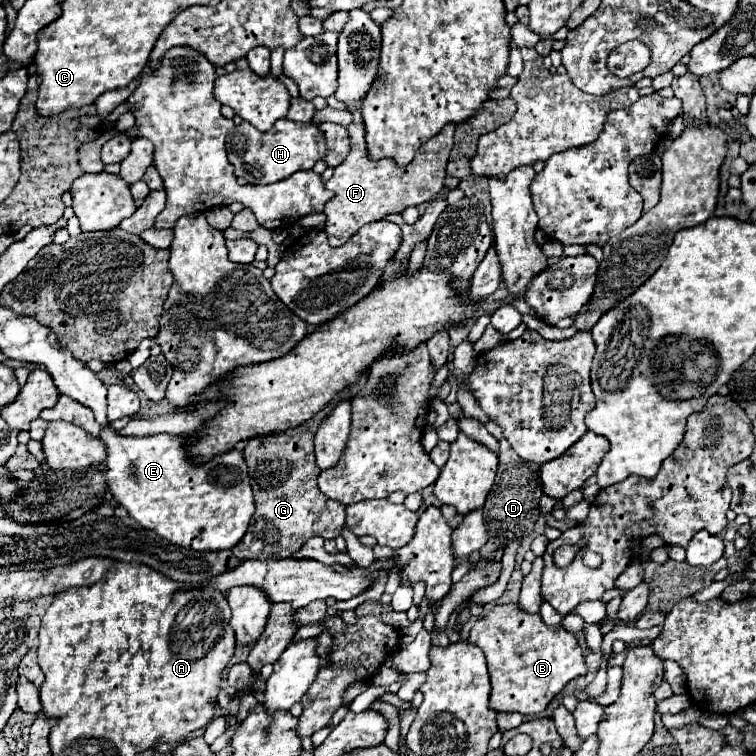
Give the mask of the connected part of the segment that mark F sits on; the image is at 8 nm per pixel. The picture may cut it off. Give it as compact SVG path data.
M352 122L348 126L350 136L350 154L342 164L334 168L332 178L326 182L326 188L334 190L334 198L326 202L326 234L328 244L340 246L352 234L356 234L364 224L382 220L390 212L402 212L408 206L418 206L422 202L434 200L444 188L446 178L446 162L452 150L454 124L446 124L438 136L432 136L422 148L416 152L414 160L406 166L398 166L394 160L370 160L366 142L364 142L364 124Z

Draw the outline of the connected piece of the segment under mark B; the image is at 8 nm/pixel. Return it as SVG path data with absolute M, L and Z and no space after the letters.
M516 604L496 606L486 616L478 618L468 640L482 648L486 656L492 682L490 708L496 712L536 716L546 710L570 680L586 676L588 672L574 634L566 632L562 626L544 626L540 614L526 614Z

